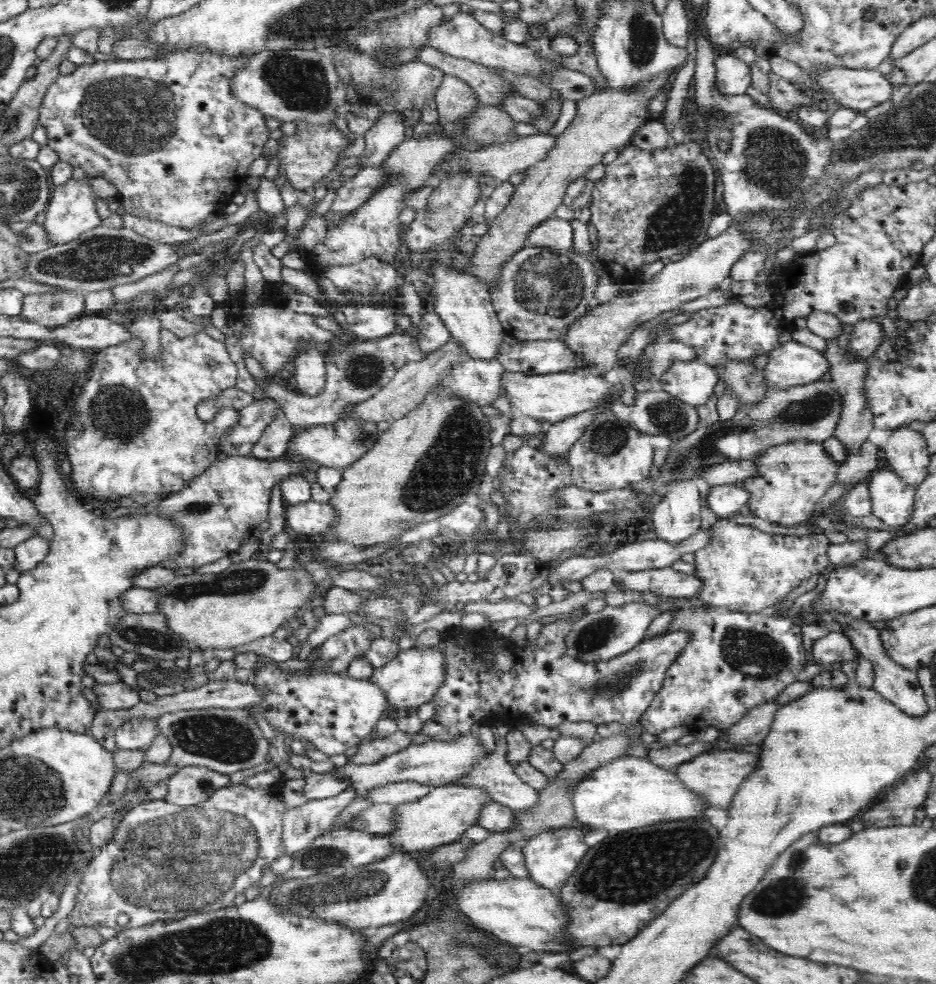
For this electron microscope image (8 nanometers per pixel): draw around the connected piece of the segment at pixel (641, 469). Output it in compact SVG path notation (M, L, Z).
M612 412L600 414L573 444L567 456L573 485L594 492L633 486L648 478L654 458L653 450L650 434L636 430L629 422L616 418Z

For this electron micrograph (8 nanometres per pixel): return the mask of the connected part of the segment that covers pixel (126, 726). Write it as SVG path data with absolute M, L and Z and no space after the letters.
M132 716L114 730L115 747L118 750L144 750L153 745L154 738L162 734L158 718Z

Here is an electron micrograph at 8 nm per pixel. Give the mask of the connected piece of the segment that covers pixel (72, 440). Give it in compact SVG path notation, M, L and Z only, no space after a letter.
M162 329L161 343L163 349L161 350L161 357L157 361L140 360L138 350L144 346L144 343L142 343L142 340L139 338L94 352L93 367L88 372L87 382L81 386L80 392L76 395L74 404L72 404L73 406L70 410L71 419L70 422L66 424L65 434L62 439L65 442L67 458L71 464L70 474L64 475L63 477L72 490L78 494L80 500L88 506L98 503L115 505L115 502L117 503L122 496L129 496L132 500L135 500L141 505L145 505L162 499L166 494L186 488L186 484L188 484L194 476L202 474L214 460L219 458L218 453L216 453L216 444L220 442L220 436L222 436L226 430L230 430L232 426L236 426L239 422L239 412L232 408L220 409L212 422L202 422L202 420L196 416L196 406L198 406L198 402L216 398L223 390L236 386L236 365L229 360L224 341L215 341L206 333L199 333L184 339L179 339L175 338L170 330Z

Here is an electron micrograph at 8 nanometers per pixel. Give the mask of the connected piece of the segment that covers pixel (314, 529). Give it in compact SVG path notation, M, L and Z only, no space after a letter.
M312 499L298 502L292 506L284 505L286 529L297 536L298 534L314 535L330 530L336 511L330 503L316 502Z

